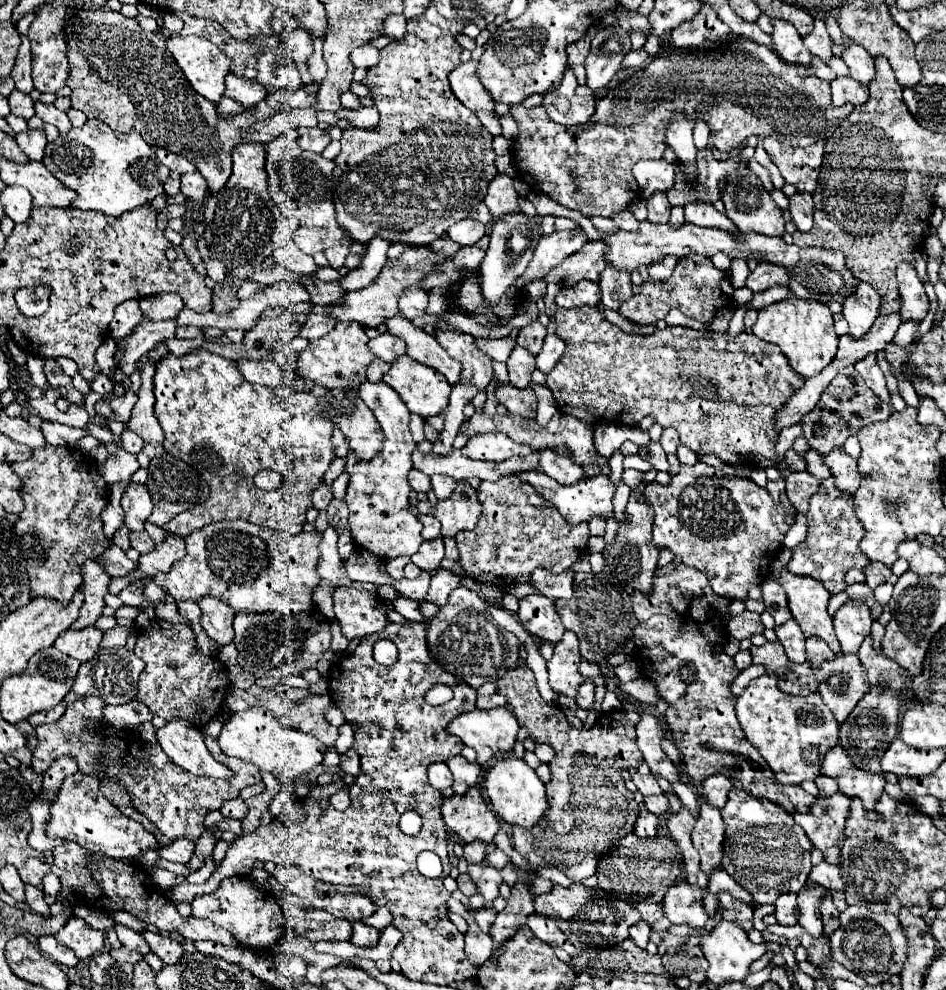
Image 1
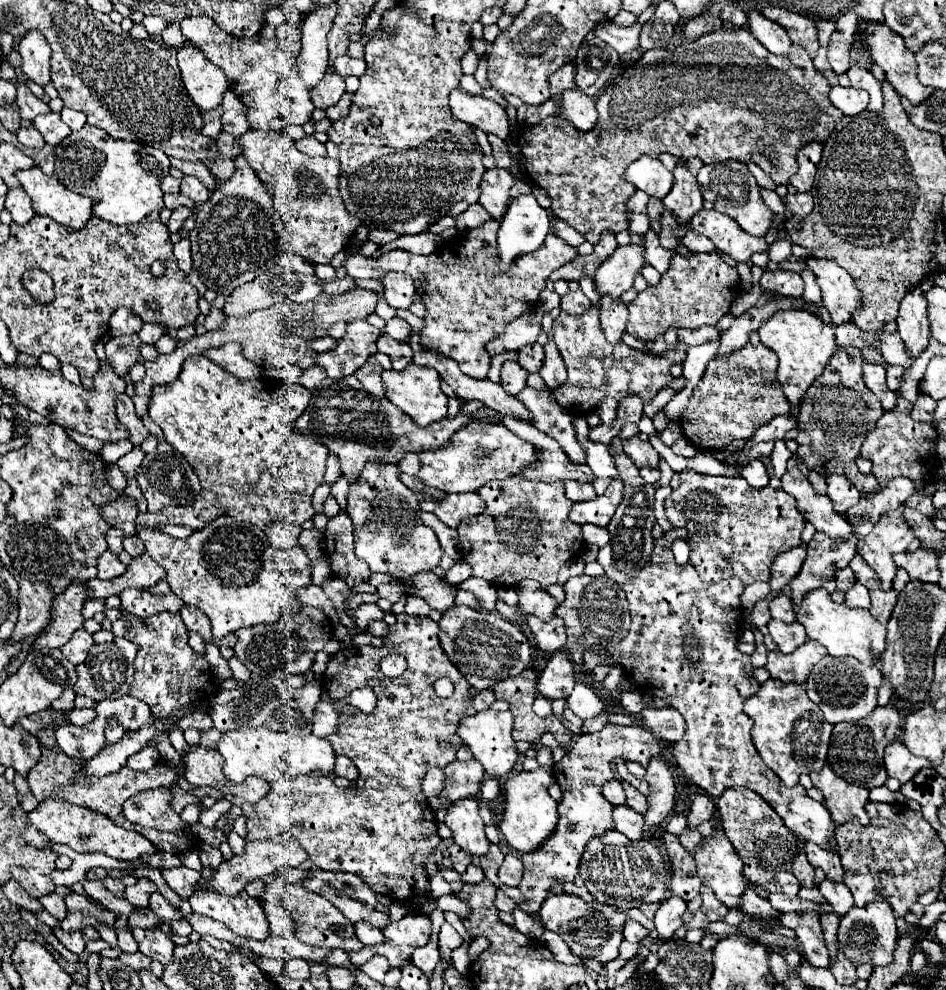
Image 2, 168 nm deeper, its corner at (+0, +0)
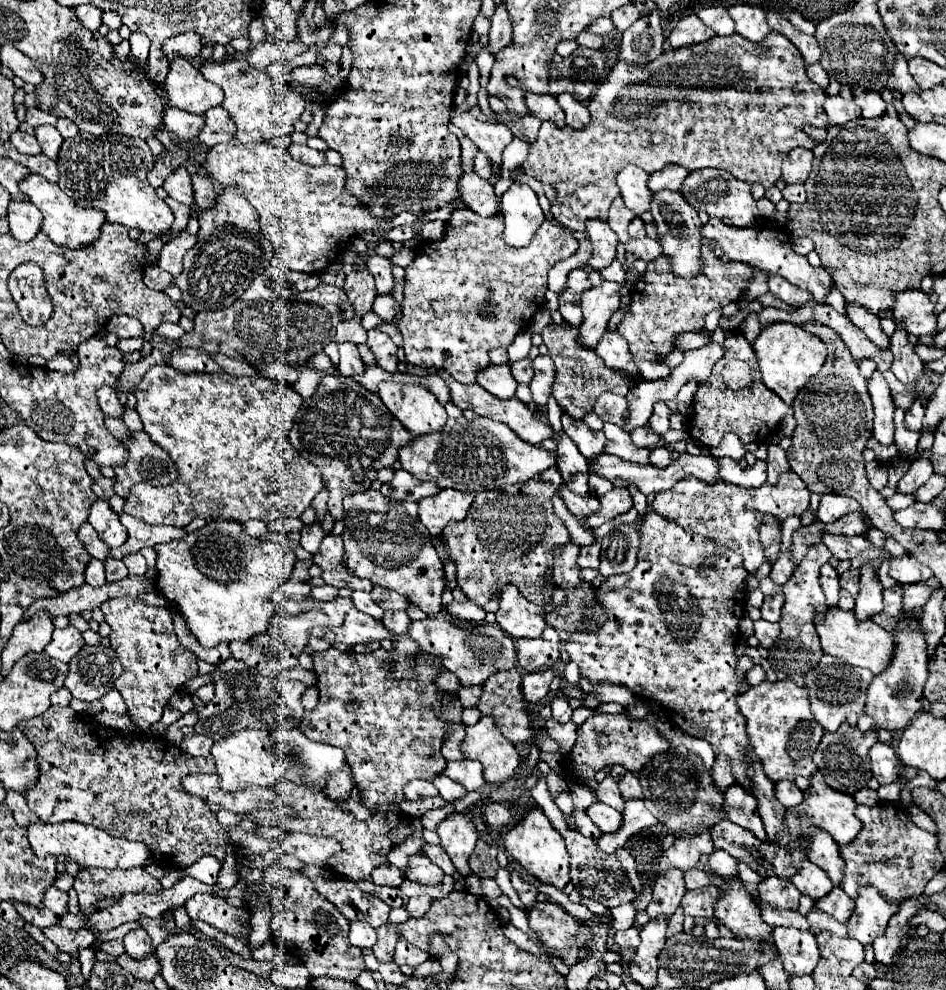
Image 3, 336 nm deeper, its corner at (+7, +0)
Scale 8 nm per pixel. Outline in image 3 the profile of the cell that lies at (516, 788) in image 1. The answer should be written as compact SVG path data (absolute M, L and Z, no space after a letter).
M533 809L527 813L525 819L521 819L515 827L511 827L503 835L503 847L511 853L511 857L535 879L539 879L545 885L553 885L557 889L563 889L569 883L569 855L565 849L563 837L551 827L551 821L545 817L541 809Z

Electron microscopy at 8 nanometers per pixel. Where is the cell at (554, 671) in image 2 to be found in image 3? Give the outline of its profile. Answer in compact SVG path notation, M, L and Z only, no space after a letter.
M551 669L527 673L523 677L523 683L521 683L521 691L523 691L525 701L529 701L529 703L543 701L549 695L549 691L551 691L553 677L555 677L555 673Z

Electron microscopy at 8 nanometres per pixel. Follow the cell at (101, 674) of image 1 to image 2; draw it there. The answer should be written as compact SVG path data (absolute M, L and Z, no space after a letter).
M116 637L114 641L104 645L92 645L86 661L78 665L78 681L72 689L76 691L76 695L84 695L94 701L116 699L126 695L132 685L134 657L136 657L136 645L126 637Z

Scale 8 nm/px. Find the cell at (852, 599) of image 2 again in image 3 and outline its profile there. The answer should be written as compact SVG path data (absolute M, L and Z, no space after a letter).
M849 569L841 575L841 587L849 591L853 597L859 593L859 569Z

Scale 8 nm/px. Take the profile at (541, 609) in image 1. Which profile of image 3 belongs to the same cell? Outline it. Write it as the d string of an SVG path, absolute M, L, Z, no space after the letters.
M545 629L541 637L537 639L521 639L515 643L517 649L517 665L527 671L539 671L547 669L559 663L559 635L555 629Z

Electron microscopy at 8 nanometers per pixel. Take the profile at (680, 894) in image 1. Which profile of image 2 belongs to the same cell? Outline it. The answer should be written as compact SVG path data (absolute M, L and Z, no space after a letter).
M670 897L660 905L654 917L654 925L656 925L660 939L672 937L684 925L682 921L684 911L686 911L686 901L680 897Z

